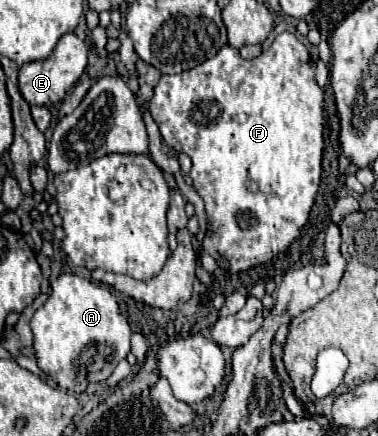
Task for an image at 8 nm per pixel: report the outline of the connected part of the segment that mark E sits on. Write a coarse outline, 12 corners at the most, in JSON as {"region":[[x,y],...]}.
{"region":[[75,35],[19,69],[29,105],[53,105],[79,81],[87,47]]}

